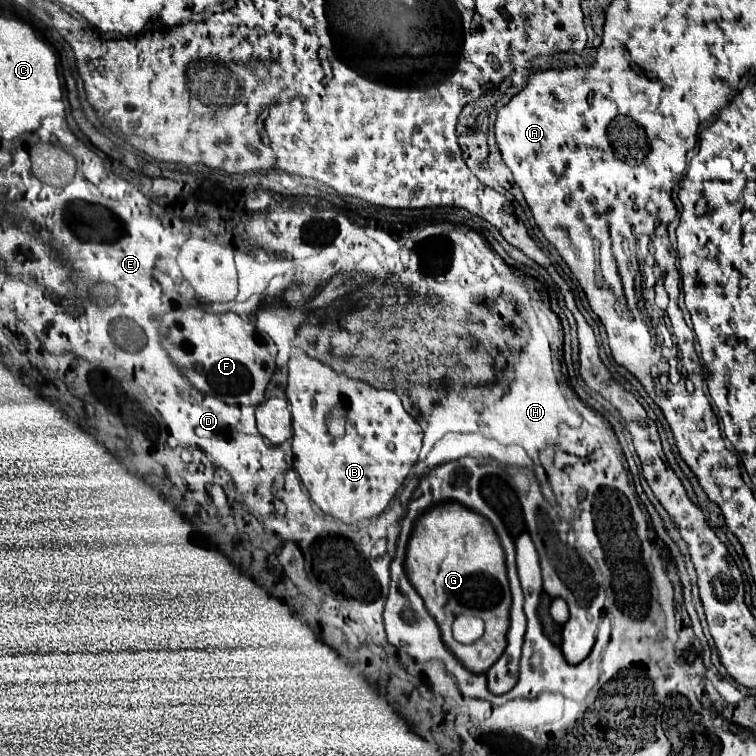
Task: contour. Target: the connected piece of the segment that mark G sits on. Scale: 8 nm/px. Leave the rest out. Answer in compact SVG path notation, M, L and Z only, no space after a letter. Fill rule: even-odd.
M461 504L433 506L429 514L417 520L413 538L409 538L405 568L429 614L439 624L447 648L471 672L487 672L487 668L491 668L505 650L511 608L505 554L493 526L481 514L473 514L473 510L465 510ZM457 614L479 616L485 622L483 638L473 644L457 642L451 634L453 616Z

